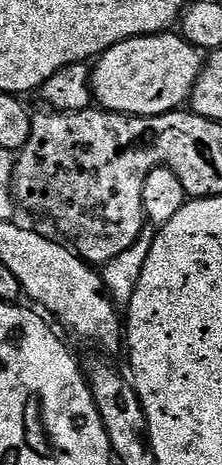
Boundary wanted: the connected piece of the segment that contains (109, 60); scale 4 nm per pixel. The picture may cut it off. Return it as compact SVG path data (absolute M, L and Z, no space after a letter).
M179 33L146 35L121 41L100 55L91 72L91 94L102 110L118 115L140 115L141 118L157 117L178 111L190 100L195 82L203 72L205 59L198 47L193 46Z

